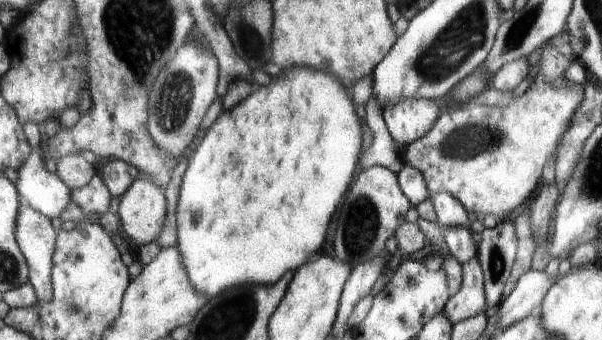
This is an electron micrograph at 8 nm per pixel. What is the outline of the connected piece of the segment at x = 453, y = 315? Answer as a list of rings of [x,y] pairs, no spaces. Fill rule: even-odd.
[[[477,255],[468,264],[462,265],[461,288],[455,295],[450,296],[450,301],[442,312],[447,314],[451,324],[477,316],[479,312],[488,311],[485,306],[484,275]]]

